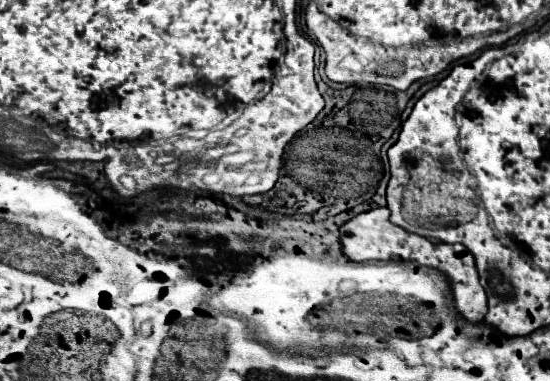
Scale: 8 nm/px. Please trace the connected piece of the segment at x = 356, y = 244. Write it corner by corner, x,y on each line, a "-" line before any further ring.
377,207
371,211
363,211
349,221
345,221
339,227
339,245
341,253
355,263
361,261
417,261
423,267
433,267
439,273
443,273
451,285
453,299
457,311
475,325
485,323
487,315
487,295
485,289
479,283
479,275
475,269
475,259
473,255
459,243
455,245
445,245
433,239
425,239
421,235
407,233
405,229
393,225
389,221
389,209
387,207

